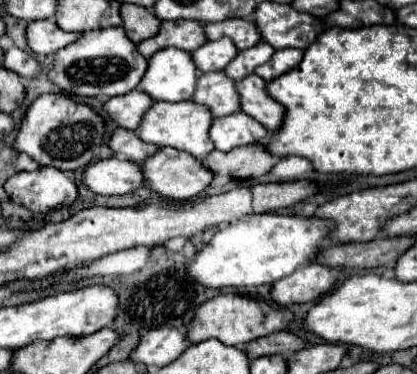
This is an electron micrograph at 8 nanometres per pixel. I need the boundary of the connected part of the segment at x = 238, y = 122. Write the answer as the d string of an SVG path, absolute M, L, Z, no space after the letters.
M235 112L223 118L215 118L209 134L215 142L215 150L227 152L237 146L261 142L267 134L267 128L263 128L255 118L247 116L245 112Z

